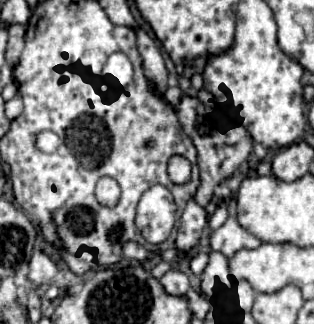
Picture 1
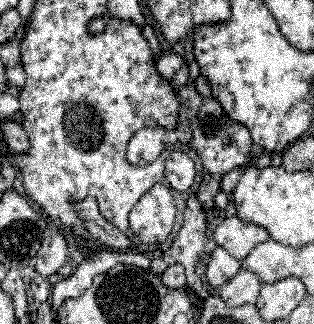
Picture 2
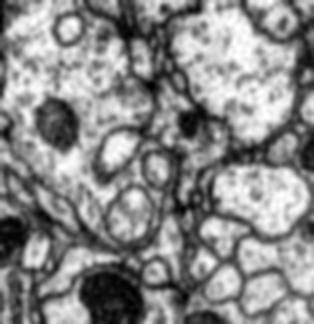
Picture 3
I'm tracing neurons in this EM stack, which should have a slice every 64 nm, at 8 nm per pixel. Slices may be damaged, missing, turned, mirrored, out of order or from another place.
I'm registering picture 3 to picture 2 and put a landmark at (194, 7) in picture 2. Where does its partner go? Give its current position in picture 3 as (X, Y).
(169, 7)

